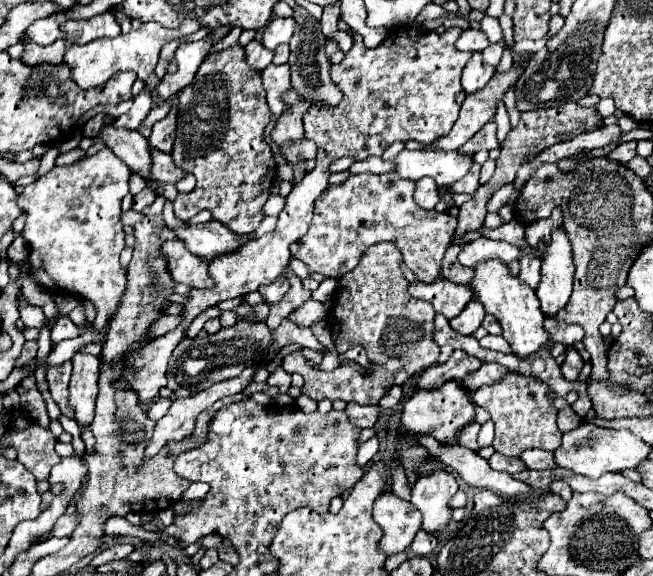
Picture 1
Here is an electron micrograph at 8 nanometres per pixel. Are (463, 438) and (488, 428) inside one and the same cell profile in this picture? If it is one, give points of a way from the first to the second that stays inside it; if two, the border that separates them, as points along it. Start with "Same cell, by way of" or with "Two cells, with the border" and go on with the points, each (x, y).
Two cells, with the border (479, 447), (477, 437), (479, 431), (481, 430), (481, 425)

